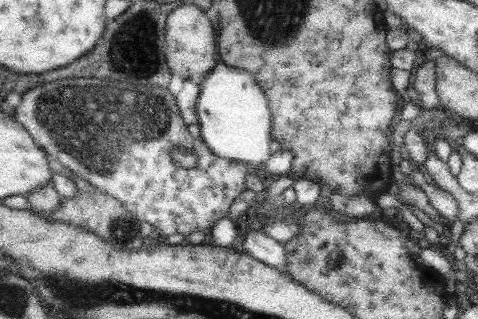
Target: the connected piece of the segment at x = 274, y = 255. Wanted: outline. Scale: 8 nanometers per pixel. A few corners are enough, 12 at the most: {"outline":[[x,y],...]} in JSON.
{"outline":[[264,231],[241,233],[237,248],[284,270],[285,249]]}

